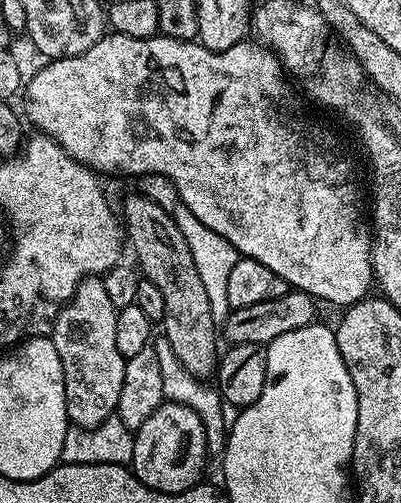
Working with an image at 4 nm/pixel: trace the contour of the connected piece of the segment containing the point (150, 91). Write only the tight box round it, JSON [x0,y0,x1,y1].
[25,32,373,308]

